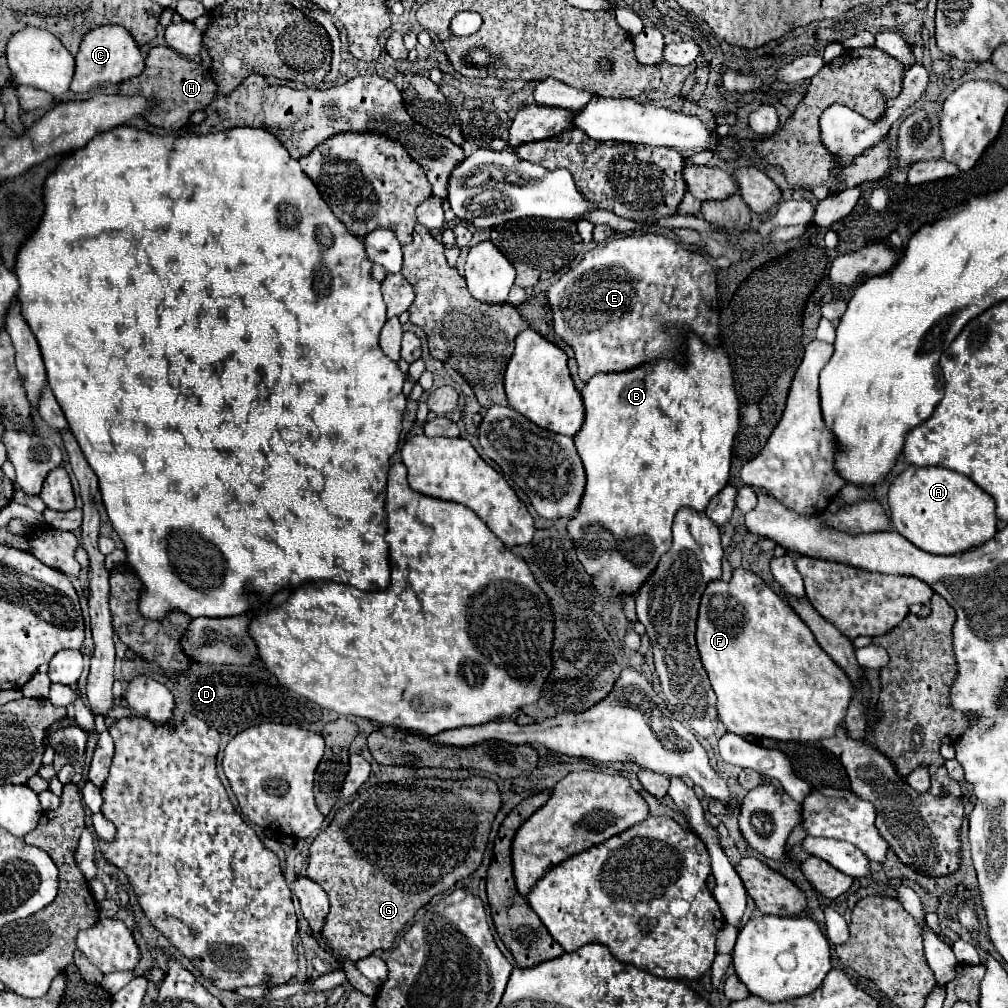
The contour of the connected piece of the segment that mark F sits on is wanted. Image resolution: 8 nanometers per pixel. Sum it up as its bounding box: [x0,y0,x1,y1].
[696,568,852,742]

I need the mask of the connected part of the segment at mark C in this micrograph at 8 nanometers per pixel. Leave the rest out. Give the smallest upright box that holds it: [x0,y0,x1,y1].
[70,26,144,94]

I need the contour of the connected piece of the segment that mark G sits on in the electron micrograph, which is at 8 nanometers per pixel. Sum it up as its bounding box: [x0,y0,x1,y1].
[306,776,500,962]

